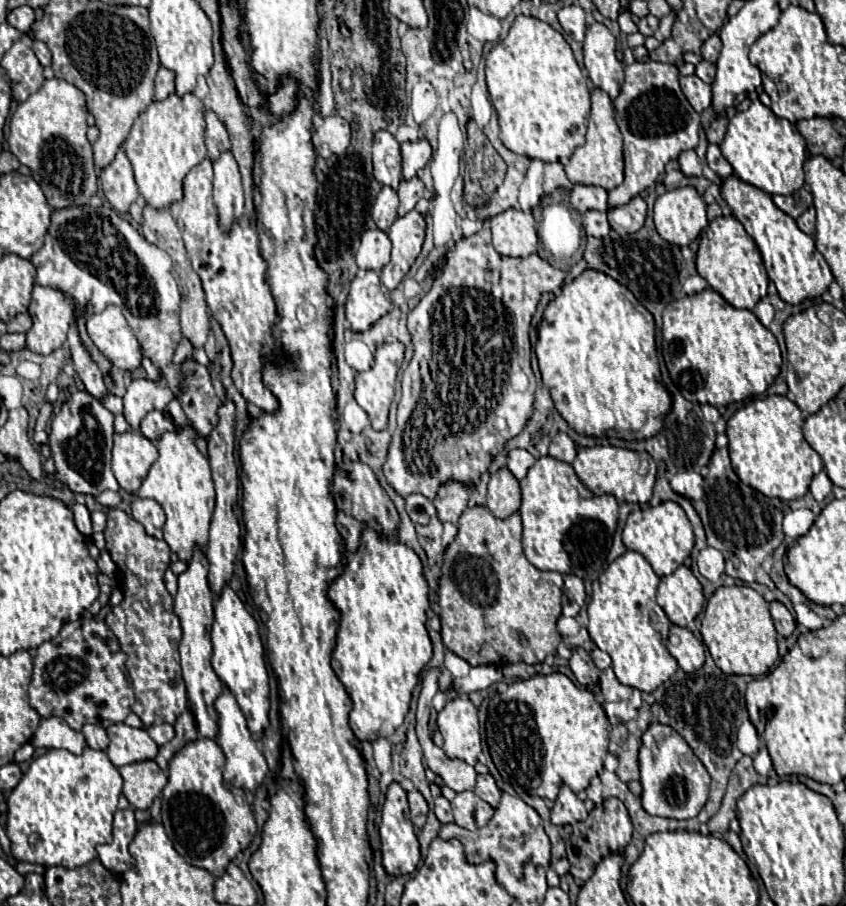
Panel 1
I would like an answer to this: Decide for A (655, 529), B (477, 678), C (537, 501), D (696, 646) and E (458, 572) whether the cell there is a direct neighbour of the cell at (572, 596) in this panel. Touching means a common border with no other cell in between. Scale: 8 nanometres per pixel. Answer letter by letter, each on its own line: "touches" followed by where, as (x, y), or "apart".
A: apart
B: apart
C: touches (575, 575)
D: apart
E: touches (562, 595)

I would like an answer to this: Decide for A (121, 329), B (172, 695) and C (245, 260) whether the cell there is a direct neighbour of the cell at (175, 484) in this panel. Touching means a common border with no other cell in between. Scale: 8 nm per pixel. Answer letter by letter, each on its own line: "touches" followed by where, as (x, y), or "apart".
A: apart
B: touches (168, 545)
C: apart

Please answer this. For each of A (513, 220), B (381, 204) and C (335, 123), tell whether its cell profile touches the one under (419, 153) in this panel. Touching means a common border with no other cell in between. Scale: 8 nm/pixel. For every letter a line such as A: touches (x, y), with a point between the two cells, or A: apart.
A: apart
B: apart
C: apart

